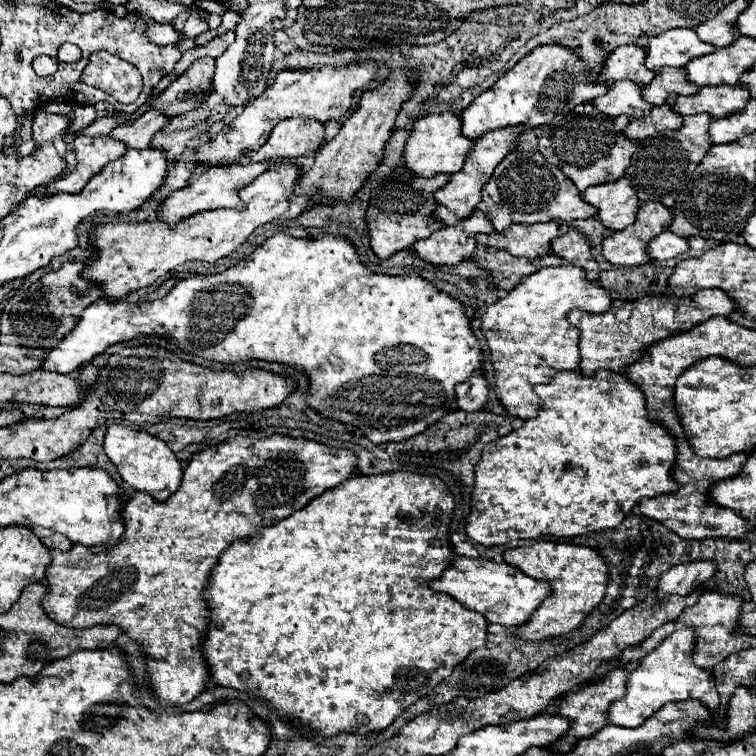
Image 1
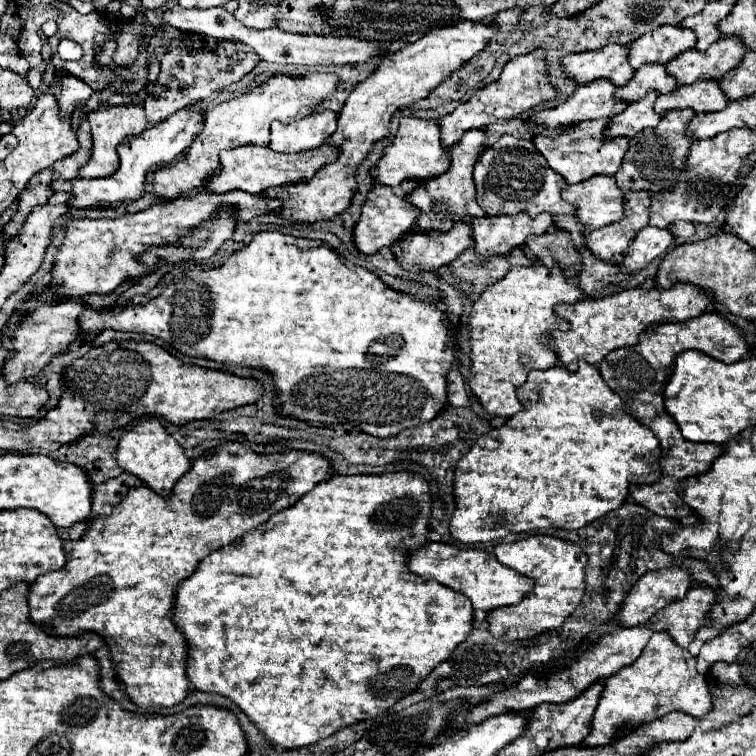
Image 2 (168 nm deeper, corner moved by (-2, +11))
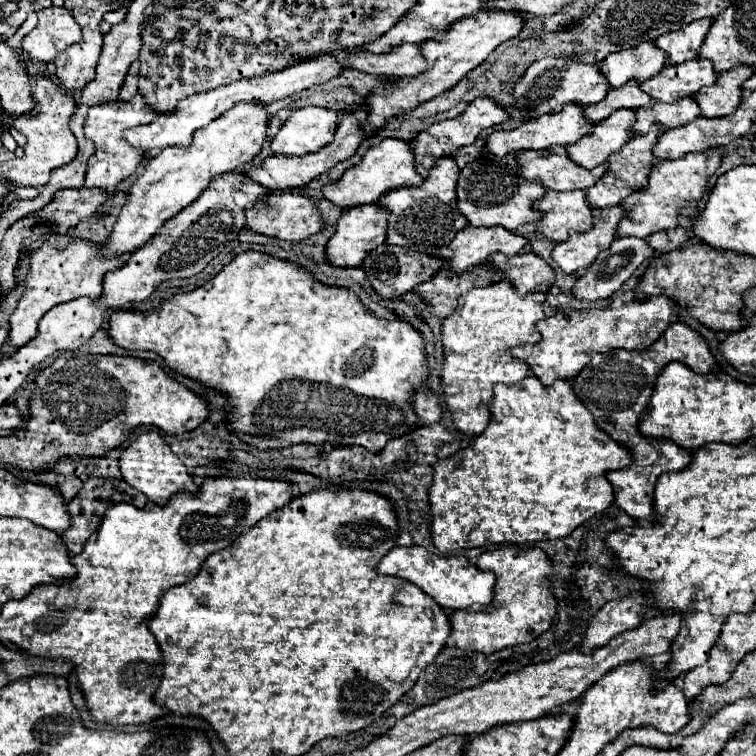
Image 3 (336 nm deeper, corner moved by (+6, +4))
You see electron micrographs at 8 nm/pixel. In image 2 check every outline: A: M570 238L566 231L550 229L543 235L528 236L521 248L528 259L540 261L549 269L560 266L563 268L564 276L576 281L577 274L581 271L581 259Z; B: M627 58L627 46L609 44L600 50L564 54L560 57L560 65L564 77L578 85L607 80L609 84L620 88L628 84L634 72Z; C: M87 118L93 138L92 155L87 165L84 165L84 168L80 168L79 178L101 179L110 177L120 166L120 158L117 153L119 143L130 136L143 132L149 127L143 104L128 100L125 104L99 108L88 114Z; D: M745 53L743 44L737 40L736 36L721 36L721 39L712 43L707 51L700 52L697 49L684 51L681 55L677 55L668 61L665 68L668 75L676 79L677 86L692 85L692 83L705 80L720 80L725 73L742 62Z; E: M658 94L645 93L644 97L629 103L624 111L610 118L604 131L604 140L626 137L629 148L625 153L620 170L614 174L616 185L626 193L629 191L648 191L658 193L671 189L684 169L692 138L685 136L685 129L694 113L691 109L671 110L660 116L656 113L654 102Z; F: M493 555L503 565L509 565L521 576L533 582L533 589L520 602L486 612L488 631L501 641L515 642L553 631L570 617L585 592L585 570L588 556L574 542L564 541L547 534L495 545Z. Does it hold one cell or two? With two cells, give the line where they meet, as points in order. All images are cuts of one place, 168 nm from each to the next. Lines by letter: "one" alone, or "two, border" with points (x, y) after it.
A: one
B: one
C: one
D: one
E: two, border (661, 116), (653, 127), (644, 128), (629, 139)
F: one

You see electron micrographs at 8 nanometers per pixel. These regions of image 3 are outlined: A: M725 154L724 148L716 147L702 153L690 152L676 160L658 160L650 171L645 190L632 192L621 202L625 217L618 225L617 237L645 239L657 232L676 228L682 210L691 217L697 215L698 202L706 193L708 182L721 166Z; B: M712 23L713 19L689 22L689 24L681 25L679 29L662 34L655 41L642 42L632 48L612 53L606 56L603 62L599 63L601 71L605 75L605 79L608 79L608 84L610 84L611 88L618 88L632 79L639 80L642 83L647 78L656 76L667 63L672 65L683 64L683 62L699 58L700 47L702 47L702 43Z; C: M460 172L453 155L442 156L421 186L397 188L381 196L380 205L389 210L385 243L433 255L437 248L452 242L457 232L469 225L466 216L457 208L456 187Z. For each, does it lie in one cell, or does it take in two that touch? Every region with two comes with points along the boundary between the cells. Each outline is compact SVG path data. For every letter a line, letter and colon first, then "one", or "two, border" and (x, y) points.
A: one
B: two, border (655, 41), (654, 43), (667, 56), (669, 62)
C: one

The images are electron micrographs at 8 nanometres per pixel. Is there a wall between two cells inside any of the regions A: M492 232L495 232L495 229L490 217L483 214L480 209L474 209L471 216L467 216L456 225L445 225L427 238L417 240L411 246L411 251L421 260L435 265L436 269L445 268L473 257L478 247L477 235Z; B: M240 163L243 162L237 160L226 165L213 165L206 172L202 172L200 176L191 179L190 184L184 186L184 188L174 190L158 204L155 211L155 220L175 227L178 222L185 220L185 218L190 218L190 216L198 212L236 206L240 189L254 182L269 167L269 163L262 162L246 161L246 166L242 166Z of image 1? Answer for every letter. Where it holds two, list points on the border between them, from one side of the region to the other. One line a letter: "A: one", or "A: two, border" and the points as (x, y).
A: one
B: one

